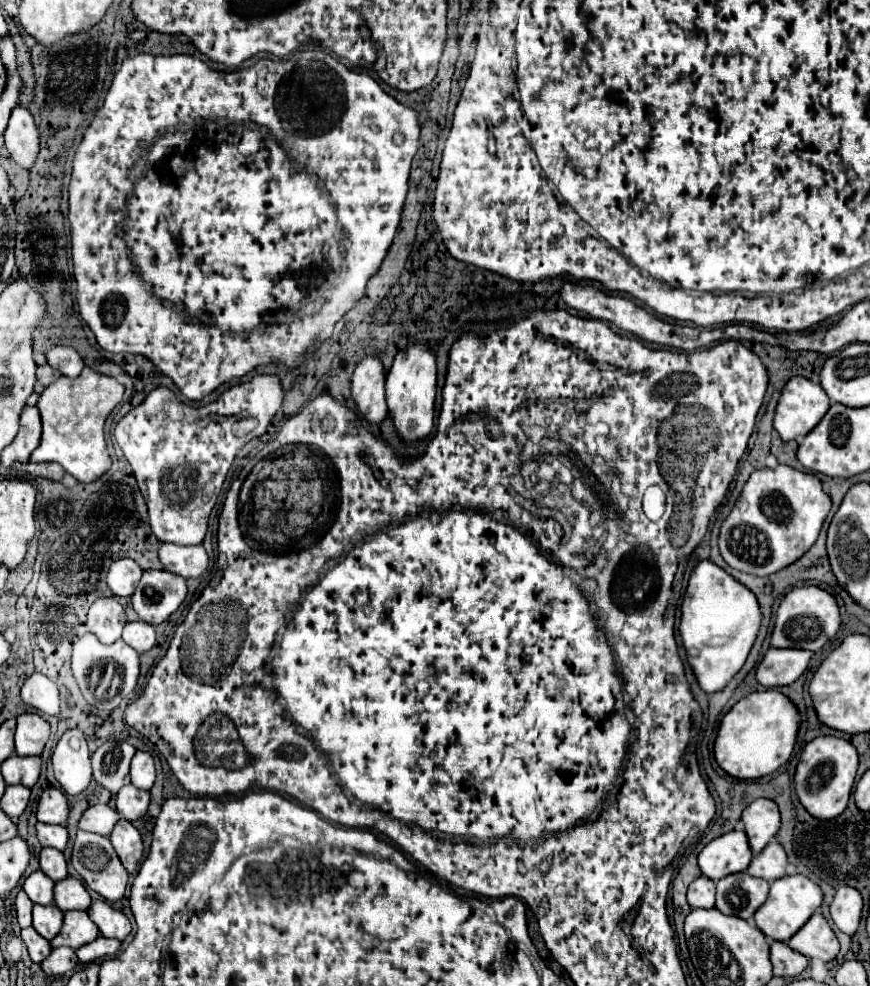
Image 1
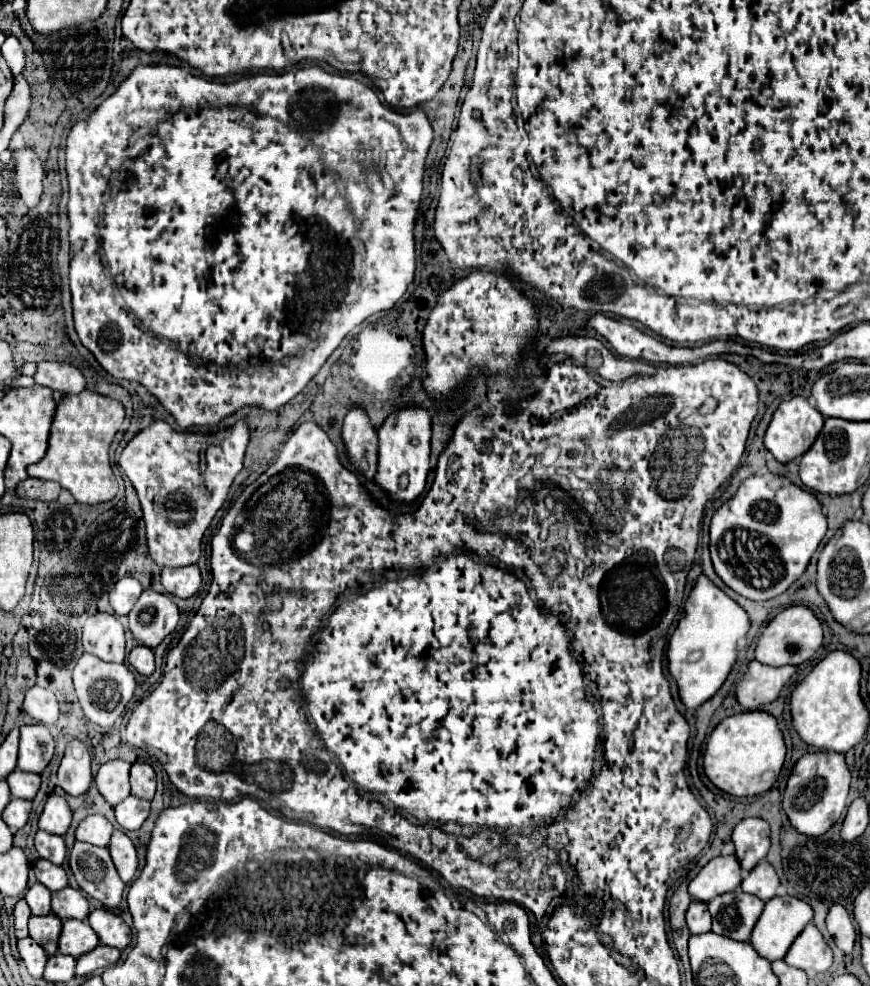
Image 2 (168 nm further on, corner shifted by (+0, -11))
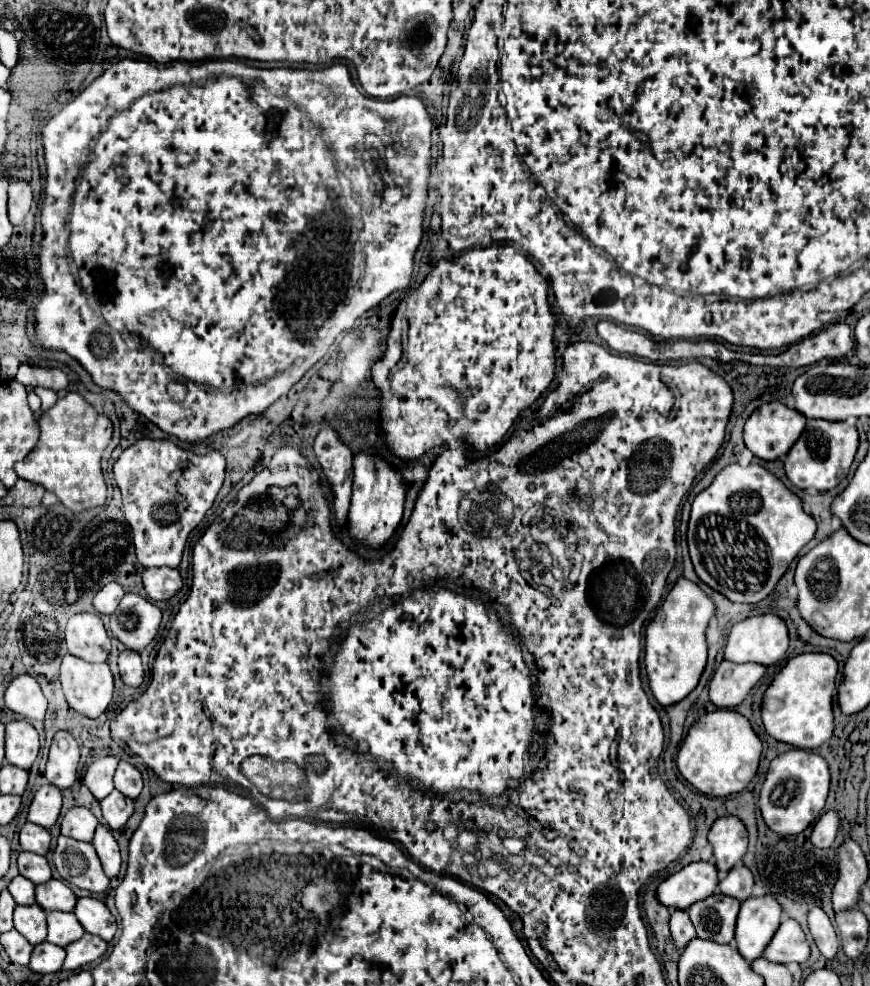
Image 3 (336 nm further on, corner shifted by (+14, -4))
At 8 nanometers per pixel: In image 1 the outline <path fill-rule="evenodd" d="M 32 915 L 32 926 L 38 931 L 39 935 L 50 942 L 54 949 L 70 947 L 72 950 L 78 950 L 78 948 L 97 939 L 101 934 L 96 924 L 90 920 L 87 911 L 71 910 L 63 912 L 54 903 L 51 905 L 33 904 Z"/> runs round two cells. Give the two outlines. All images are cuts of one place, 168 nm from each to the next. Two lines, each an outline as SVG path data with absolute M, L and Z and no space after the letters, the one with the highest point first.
M33 904L32 926L49 942L58 935L63 926L64 912L56 904L38 905Z
M65 911L62 929L50 941L50 945L54 949L70 947L72 950L78 950L97 939L100 934L100 930L90 920L87 911Z

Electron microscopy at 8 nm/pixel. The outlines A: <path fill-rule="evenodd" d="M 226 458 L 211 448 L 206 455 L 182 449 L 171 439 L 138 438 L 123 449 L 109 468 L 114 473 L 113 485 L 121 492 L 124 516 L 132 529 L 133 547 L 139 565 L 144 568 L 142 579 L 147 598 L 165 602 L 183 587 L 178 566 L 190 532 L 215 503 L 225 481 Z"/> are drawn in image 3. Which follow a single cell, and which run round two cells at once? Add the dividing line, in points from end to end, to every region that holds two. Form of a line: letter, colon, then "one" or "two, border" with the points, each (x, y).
A: two, border (145, 568), (162, 565), (177, 568)

